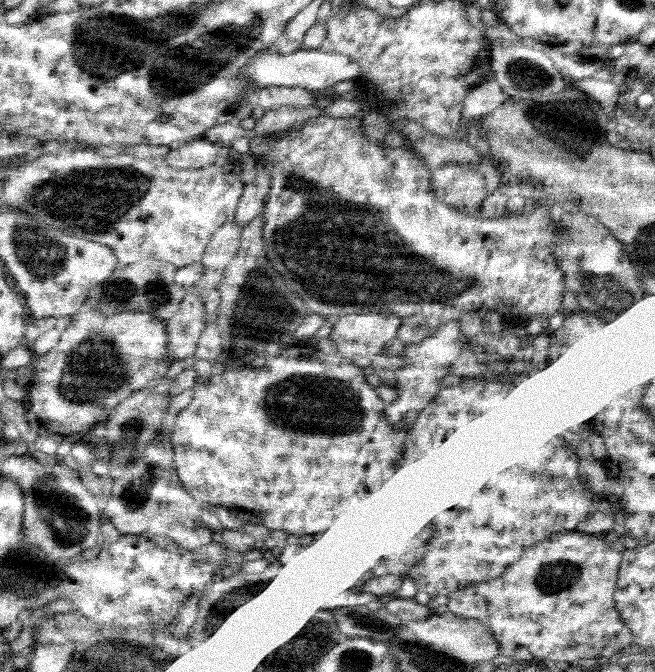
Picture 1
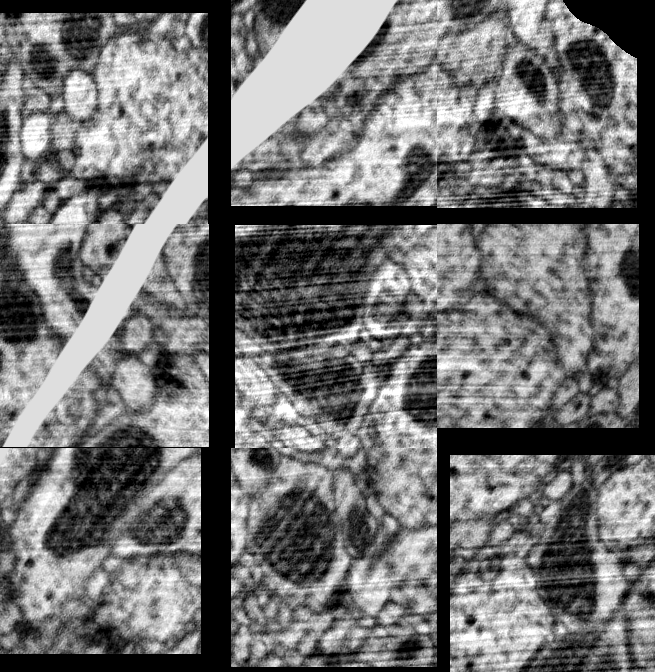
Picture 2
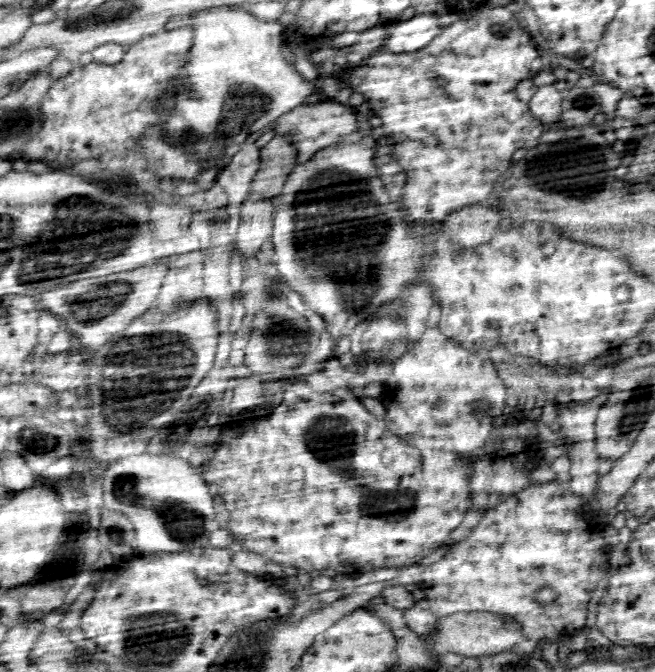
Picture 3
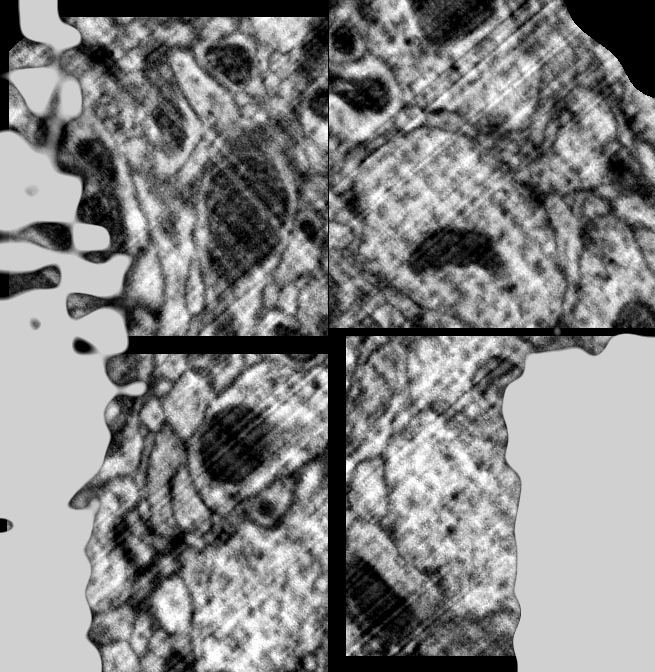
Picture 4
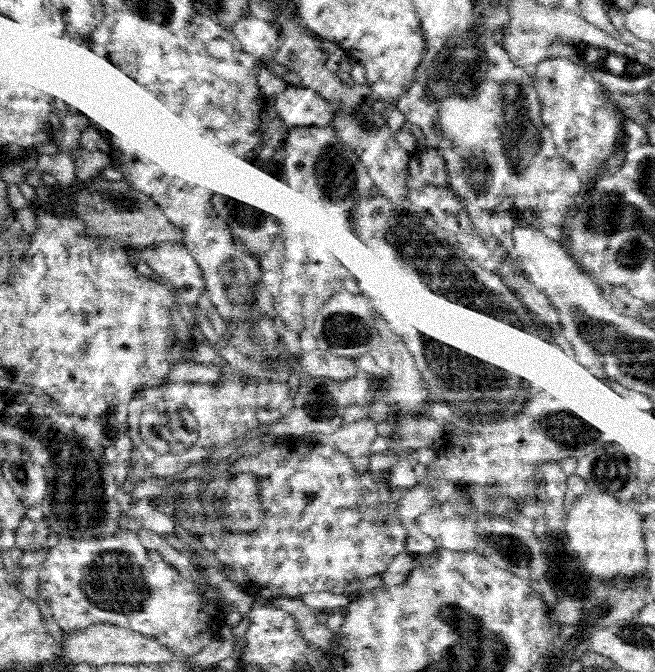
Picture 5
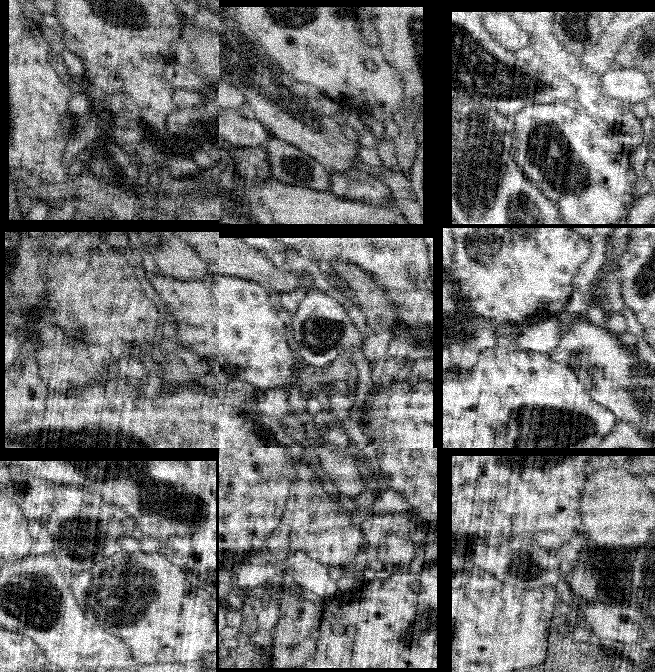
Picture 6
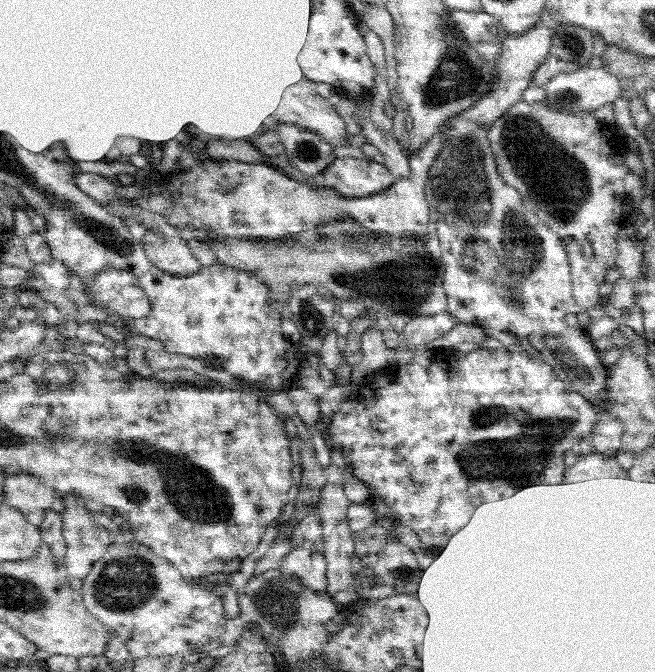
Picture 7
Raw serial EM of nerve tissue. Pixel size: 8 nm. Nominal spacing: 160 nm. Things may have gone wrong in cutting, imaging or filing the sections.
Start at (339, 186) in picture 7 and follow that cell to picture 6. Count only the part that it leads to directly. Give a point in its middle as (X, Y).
(355, 184)

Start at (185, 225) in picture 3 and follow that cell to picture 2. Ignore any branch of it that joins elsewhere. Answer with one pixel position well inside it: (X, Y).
(134, 381)

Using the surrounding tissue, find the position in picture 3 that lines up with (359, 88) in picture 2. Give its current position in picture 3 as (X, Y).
(534, 198)

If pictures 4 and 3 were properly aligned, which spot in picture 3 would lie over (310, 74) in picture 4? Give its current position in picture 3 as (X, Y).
(100, 500)

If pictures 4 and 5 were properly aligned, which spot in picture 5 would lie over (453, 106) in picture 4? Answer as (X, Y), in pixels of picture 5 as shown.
(405, 586)

